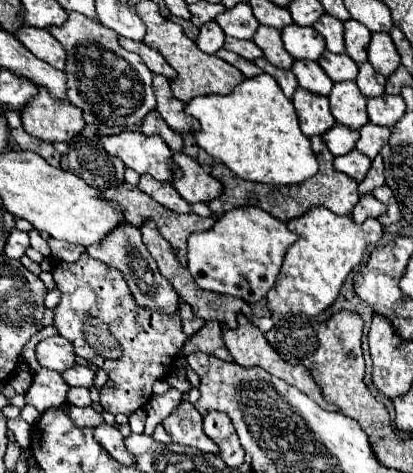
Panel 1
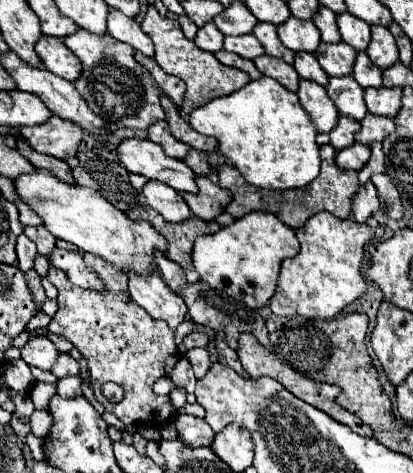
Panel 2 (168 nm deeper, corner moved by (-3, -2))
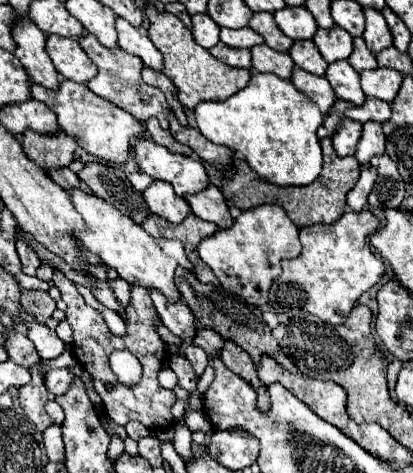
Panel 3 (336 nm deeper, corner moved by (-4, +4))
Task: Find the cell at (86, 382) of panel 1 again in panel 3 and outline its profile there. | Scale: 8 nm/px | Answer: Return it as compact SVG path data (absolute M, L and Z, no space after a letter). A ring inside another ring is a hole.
M22 310L22 318L24 318L24 324L28 326L28 338L34 342L42 360L58 358L64 352L64 342L56 336L54 330L34 322L30 316L24 314L24 310Z

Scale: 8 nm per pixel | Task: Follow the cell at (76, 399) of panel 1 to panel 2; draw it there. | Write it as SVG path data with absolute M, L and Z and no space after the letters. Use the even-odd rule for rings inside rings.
M67 376L67 378L57 380L57 394L61 398L81 396L81 378L79 376Z

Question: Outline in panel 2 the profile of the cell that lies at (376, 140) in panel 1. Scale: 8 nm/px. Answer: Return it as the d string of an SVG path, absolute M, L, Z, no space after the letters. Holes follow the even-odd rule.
M367 114L361 122L361 130L355 134L355 140L361 144L373 144L373 142L383 142L387 134L395 130L393 118L383 118L383 116L373 116Z

